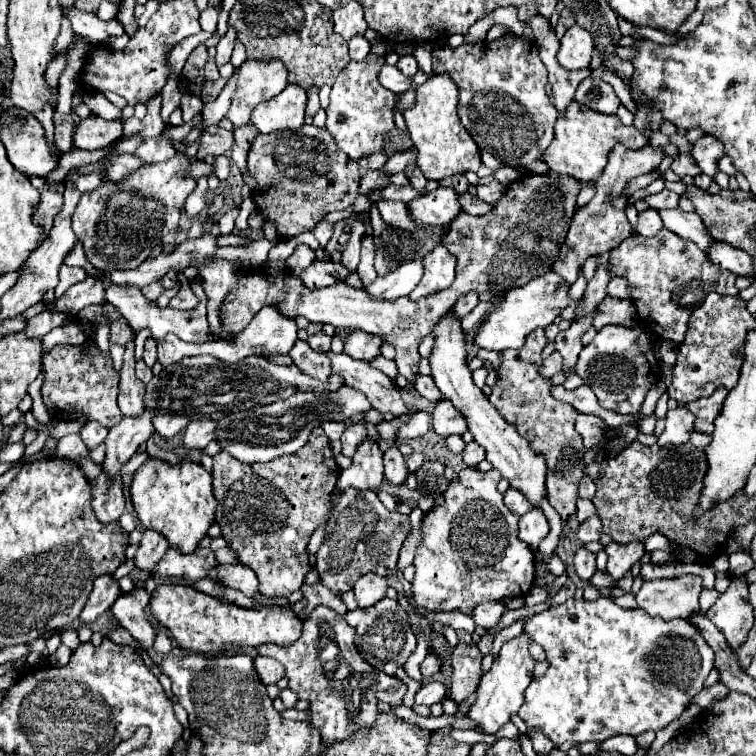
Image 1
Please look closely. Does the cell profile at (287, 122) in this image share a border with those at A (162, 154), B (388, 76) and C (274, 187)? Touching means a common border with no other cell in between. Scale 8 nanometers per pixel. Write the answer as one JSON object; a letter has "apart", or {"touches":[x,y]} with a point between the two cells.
{"A":"apart","B":"apart","C":{"touches":[281,130]}}

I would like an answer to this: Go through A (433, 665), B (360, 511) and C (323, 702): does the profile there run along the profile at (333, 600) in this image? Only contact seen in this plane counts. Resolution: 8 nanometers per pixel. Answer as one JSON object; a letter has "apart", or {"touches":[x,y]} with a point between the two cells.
{"A":"apart","B":{"touches":[330,589]},"C":{"touches":[327,607]}}

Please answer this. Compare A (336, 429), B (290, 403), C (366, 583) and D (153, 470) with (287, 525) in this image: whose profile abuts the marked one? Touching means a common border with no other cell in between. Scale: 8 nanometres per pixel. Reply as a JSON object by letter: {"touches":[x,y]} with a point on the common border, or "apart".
{"A":{"touches":[325,434]},"B":{"touches":[272,459]},"C":"apart","D":{"touches":[215,498]}}

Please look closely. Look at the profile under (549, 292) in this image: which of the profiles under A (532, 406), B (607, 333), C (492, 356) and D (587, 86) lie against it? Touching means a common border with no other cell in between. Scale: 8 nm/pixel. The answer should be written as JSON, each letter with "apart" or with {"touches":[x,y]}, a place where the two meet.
{"A":{"touches":[523,339]},"B":"apart","C":{"touches":[489,349]},"D":"apart"}

